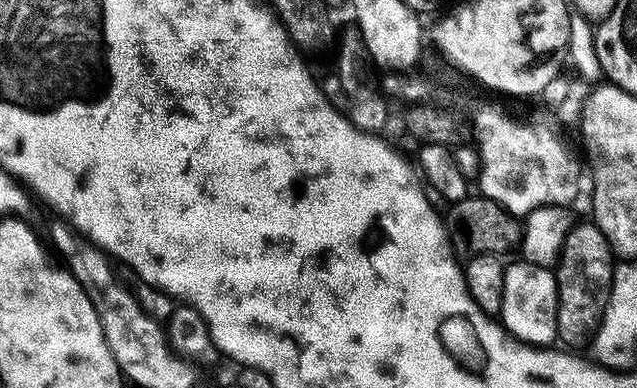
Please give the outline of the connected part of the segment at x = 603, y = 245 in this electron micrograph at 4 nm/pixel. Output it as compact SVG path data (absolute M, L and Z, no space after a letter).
M576 222L572 226L571 232L565 237L563 248L559 254L559 262L555 264L553 270L557 281L557 329L559 330L558 342L571 347L586 348L591 340L595 338L595 332L603 324L603 314L607 309L607 302L611 297L611 282L615 276L615 265L617 256L611 249L611 243L601 233L601 229L596 227L594 222Z

